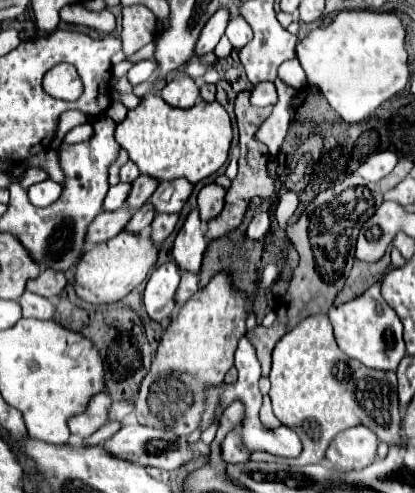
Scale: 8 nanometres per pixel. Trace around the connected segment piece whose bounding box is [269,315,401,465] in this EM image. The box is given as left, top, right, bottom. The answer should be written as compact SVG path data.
M313 315L303 319L295 329L285 333L279 343L273 349L273 367L271 367L271 403L273 403L273 413L275 417L291 427L299 439L303 441L303 453L297 459L289 459L285 463L289 465L311 465L311 463L321 463L325 457L325 449L329 447L331 439L355 425L367 425L369 429L375 431L375 435L389 443L389 445L399 445L399 403L397 403L397 377L395 373L387 371L375 371L359 361L351 359L345 355L333 337L333 327L327 315Z

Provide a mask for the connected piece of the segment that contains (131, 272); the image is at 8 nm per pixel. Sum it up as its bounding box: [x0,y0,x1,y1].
[75,229,159,305]

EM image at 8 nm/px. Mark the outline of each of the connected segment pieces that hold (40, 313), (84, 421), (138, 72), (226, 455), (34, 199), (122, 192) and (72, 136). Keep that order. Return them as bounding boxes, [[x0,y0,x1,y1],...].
[[19,291,55,319],[69,393,113,439],[127,59,157,85],[223,433,251,463],[27,179,61,207],[103,183,129,211],[63,123,93,145]]

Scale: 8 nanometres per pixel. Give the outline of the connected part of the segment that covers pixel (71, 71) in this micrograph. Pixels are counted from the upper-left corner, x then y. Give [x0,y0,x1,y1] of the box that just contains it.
[43,63,83,101]

